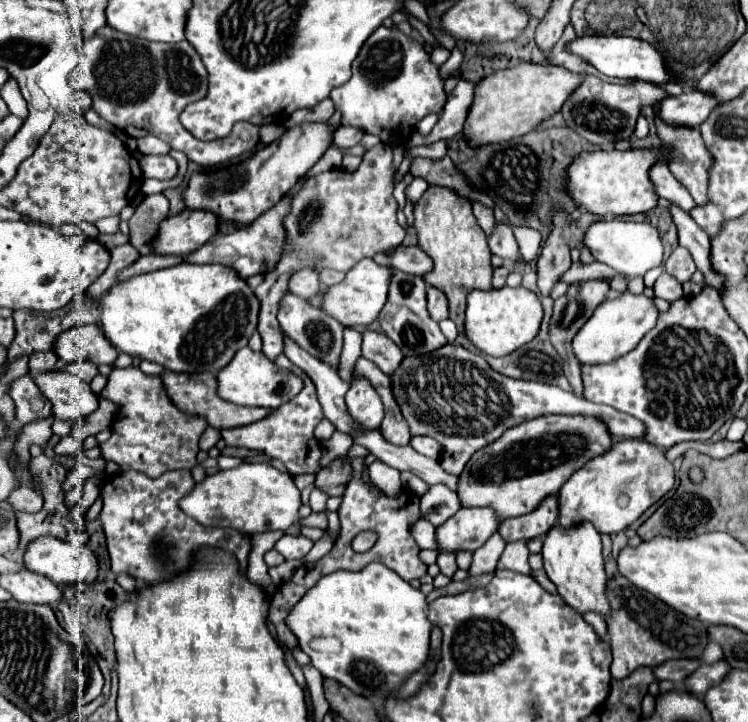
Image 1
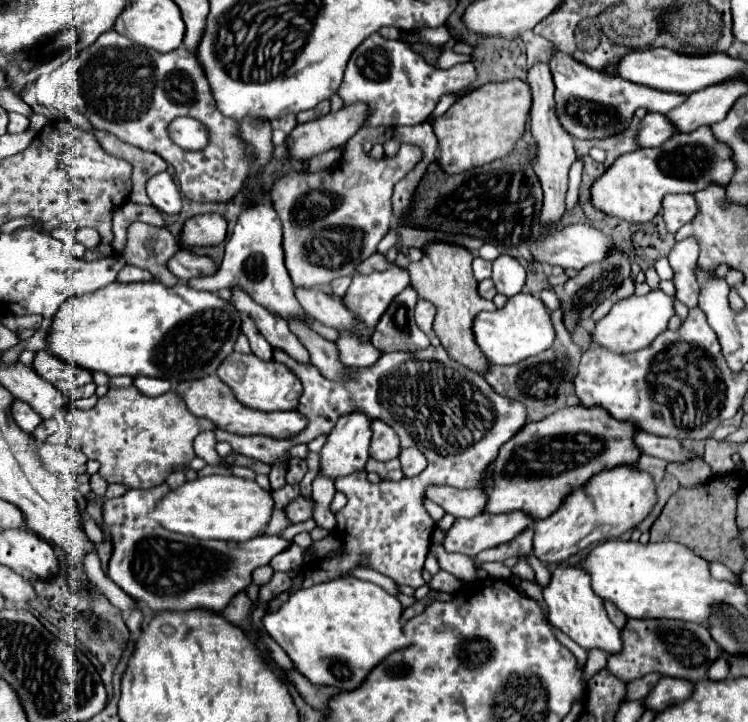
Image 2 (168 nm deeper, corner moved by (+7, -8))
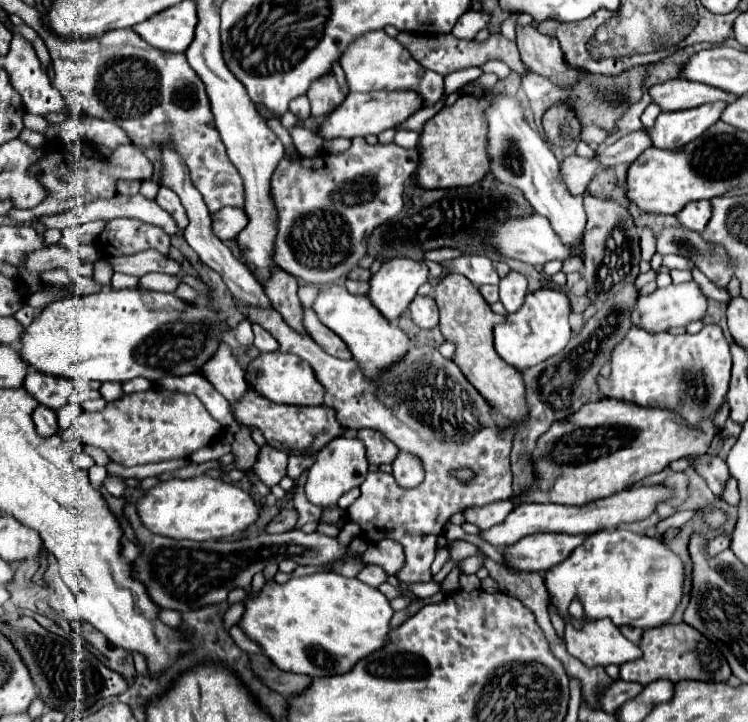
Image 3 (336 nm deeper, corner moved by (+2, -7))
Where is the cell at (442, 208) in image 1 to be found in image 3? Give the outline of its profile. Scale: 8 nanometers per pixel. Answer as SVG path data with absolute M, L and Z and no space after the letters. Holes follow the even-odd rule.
M448 273L442 277L434 287L432 297L440 307L440 331L446 341L456 343L454 361L464 371L466 379L498 409L496 421L500 427L504 427L504 421L500 419L510 419L510 423L516 423L520 415L524 415L524 383L520 379L520 371L502 361L492 343L494 325L502 323L506 317L494 313L480 295L478 287L458 273Z

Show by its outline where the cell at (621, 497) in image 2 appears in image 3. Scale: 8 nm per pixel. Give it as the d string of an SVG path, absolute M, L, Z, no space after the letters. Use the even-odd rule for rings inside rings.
M536 533L520 539L520 543L514 543L512 547L504 547L502 553L506 561L520 569L520 571L548 571L556 563L562 563L578 545L584 543L588 535L552 535L552 533Z

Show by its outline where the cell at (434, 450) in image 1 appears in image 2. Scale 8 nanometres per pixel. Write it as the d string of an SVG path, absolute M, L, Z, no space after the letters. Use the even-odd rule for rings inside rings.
M403 448L399 452L399 462L401 462L401 470L403 470L405 478L413 478L413 476L421 474L427 466L427 460L419 452L419 448Z

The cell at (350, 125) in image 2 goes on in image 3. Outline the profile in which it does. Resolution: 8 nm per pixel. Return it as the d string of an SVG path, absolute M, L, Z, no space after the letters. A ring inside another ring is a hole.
M372 91L372 93L350 93L336 111L332 111L322 125L318 127L318 137L322 139L336 139L336 137L366 137L366 135L378 135L386 129L396 127L404 119L408 119L412 113L416 113L422 107L422 99L414 91Z

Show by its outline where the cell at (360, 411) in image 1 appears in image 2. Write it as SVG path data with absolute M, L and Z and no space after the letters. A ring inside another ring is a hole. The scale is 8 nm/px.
M353 412L341 416L319 458L319 474L331 480L339 476L349 476L365 470L369 458L369 440L371 440L371 422L367 416Z

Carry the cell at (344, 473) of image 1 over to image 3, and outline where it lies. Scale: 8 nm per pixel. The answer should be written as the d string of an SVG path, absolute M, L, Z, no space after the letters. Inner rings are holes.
M282 507L280 513L266 525L268 533L284 533L284 531L292 531L298 523L298 511L292 507Z

